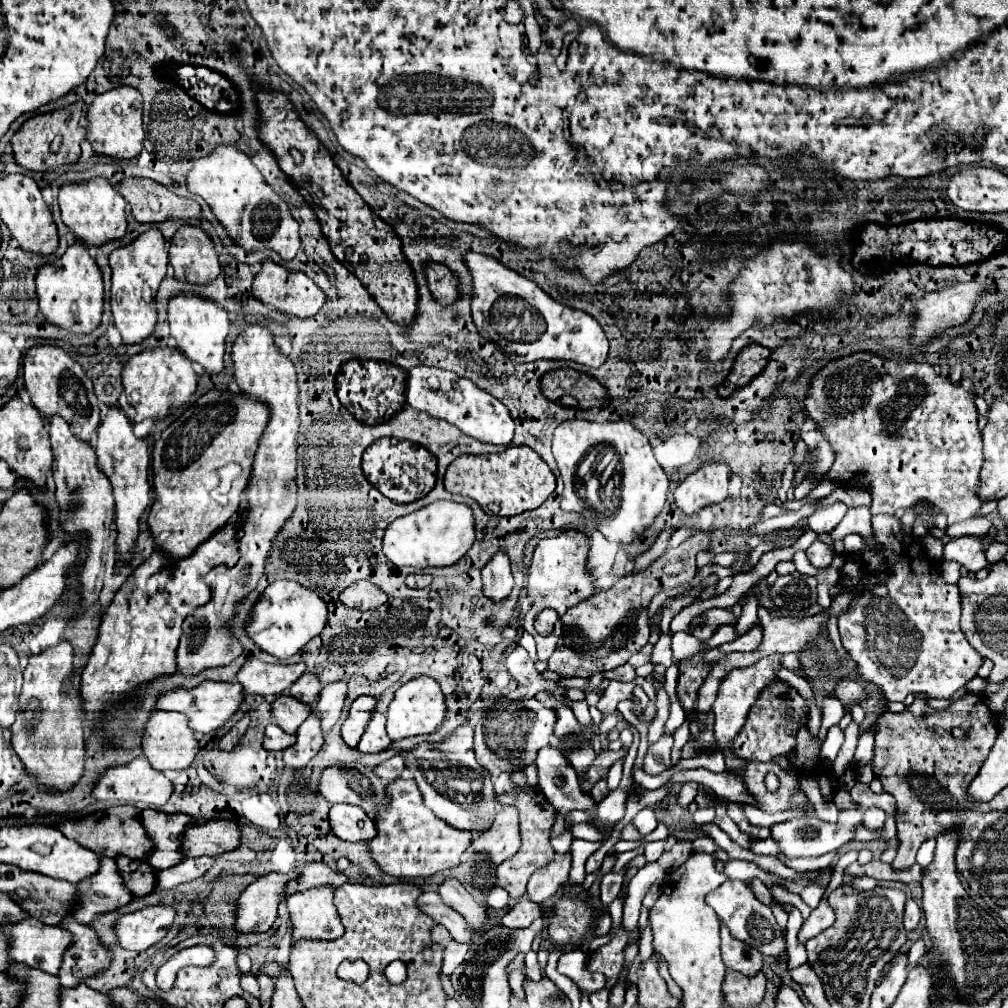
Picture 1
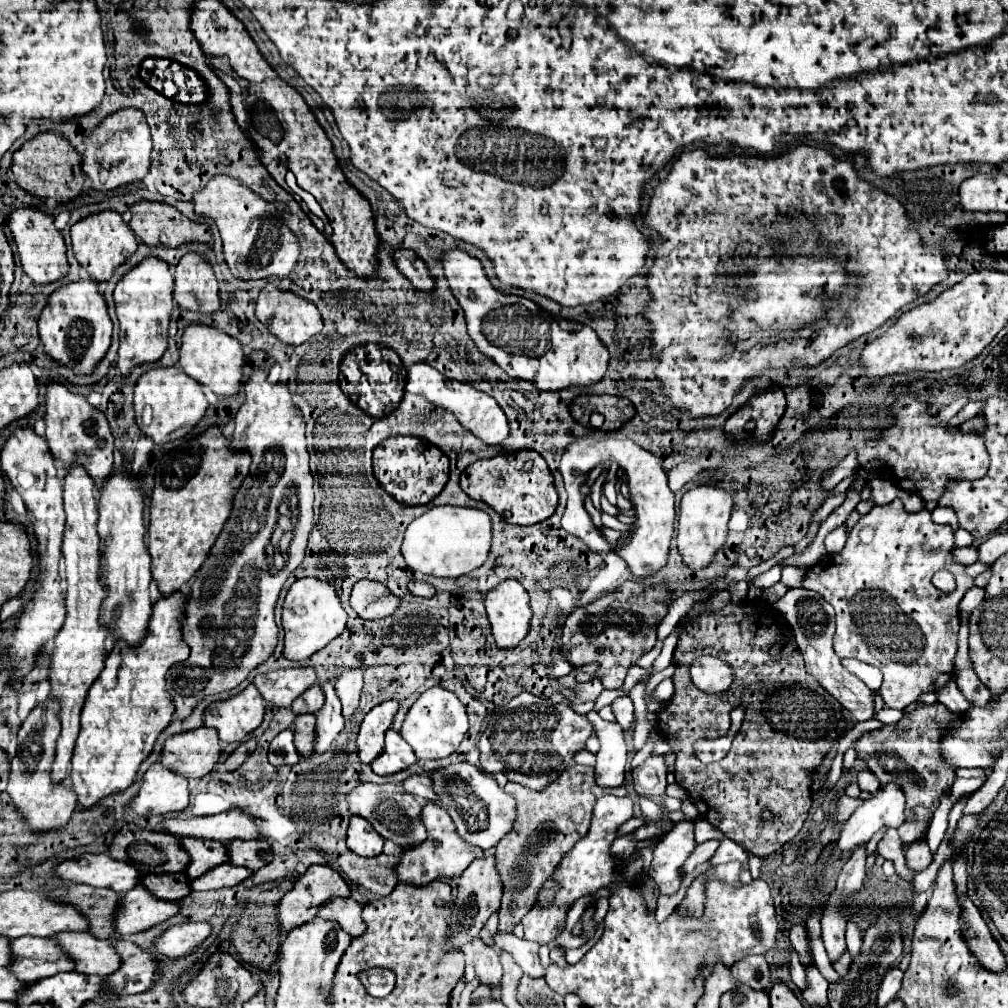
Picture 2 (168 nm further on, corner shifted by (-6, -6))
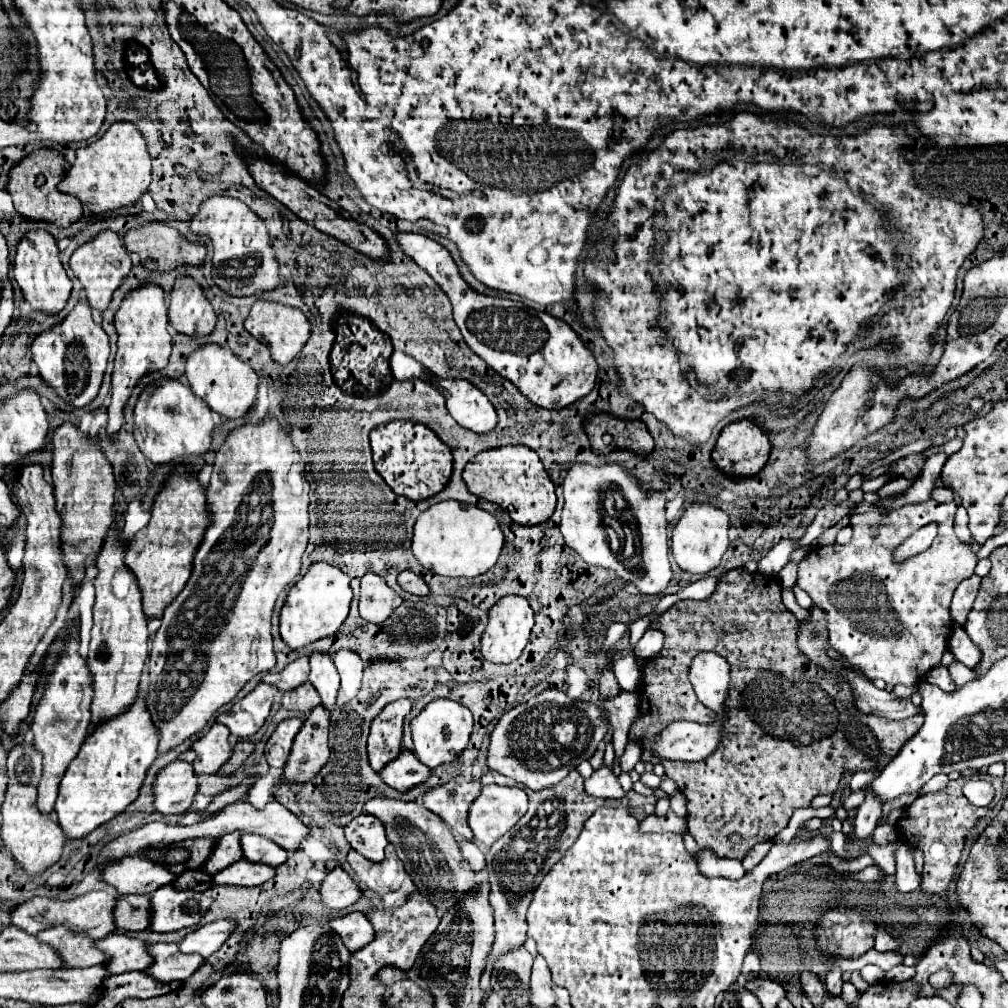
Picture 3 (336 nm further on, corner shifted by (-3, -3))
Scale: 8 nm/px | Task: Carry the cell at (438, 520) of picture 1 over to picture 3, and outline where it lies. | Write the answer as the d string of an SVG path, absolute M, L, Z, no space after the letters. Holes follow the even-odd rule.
M447 500L433 504L431 508L419 514L413 526L411 550L419 564L425 570L431 570L433 574L475 578L495 566L503 544L505 538L493 514L465 502Z

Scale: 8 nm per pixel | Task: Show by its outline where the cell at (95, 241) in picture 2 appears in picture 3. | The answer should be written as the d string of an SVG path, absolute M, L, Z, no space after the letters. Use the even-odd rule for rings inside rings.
M101 230L95 238L81 244L71 254L71 260L69 260L69 266L71 266L73 274L79 278L81 286L87 292L87 300L89 300L91 308L95 308L95 310L105 310L107 308L113 292L121 286L121 280L129 274L131 264L133 264L131 254L127 252L123 240L113 230Z

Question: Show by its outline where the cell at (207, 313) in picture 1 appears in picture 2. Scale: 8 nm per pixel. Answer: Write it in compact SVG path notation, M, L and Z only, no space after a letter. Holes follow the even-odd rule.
M188 325L182 337L180 347L180 367L186 375L196 379L200 385L210 387L212 393L220 397L234 397L240 393L240 385L244 383L242 367L246 365L246 357L242 345L226 335L224 331L208 325Z

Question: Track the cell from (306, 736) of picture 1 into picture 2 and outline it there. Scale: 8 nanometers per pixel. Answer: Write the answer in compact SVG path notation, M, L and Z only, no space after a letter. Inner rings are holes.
M324 681L320 687L326 695L326 703L316 713L316 719L318 719L318 723L316 723L316 753L324 753L344 727L342 705L340 705L340 699L334 691L334 683Z

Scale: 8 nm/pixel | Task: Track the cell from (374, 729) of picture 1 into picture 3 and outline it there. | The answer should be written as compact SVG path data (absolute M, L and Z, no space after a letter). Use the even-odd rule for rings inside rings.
M401 748L399 754L395 756L395 760L391 760L379 772L383 782L399 792L405 792L405 790L425 782L429 778L429 774L431 774L431 770L425 764L421 764L417 760L417 756L407 748Z

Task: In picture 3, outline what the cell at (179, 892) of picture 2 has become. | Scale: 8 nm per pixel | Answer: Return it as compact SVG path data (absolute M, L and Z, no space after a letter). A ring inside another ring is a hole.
M187 870L187 872L177 876L173 886L177 890L197 890L197 892L203 892L203 890L207 890L211 886L211 876L205 874L203 870Z

